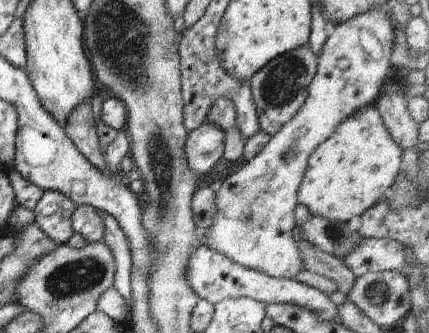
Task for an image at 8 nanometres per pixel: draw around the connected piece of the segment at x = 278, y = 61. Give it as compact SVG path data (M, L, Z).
M300 46L276 56L250 80L252 97L258 114L260 130L273 136L301 108L308 97L308 88L316 75L318 57L311 47Z

